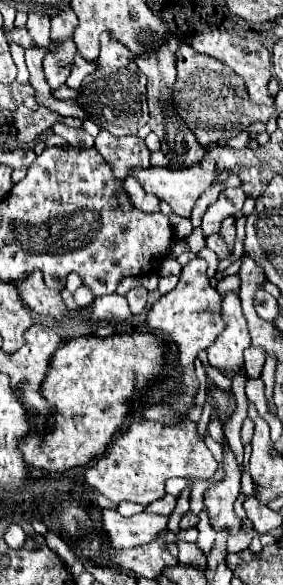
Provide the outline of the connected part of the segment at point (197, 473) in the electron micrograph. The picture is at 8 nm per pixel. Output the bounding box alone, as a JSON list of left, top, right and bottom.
[85,421,217,505]

